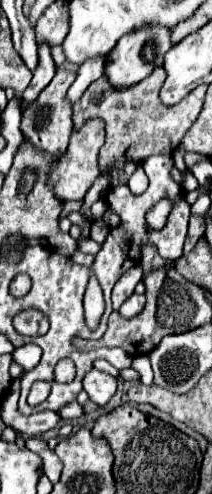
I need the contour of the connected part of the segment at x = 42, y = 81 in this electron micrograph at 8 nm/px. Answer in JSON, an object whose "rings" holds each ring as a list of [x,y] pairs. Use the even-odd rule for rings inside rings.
{"rings":[[[38,44],[38,68],[34,70],[34,78],[30,82],[30,86],[24,90],[22,98],[26,104],[34,102],[38,98],[38,94],[50,84],[50,80],[56,74],[56,64],[52,60],[50,54],[50,46],[48,44]]]}

